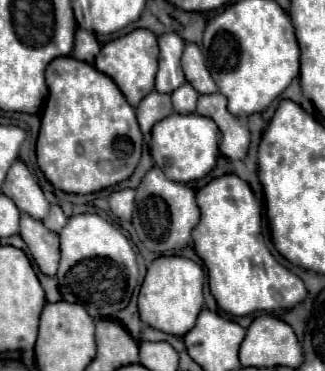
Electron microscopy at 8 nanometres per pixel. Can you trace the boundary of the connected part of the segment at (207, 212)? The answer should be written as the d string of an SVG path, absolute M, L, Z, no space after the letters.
M233 173L213 179L196 191L200 221L192 232L194 249L209 273L209 289L217 305L229 315L281 311L301 303L307 295L303 281L283 267L267 249L261 235L261 205L251 187Z

